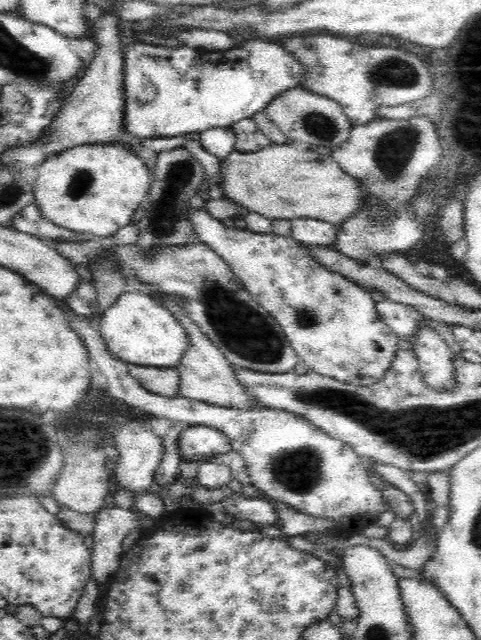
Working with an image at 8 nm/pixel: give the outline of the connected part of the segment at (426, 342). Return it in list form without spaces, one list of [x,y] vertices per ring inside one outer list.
[[[422,322],[417,326],[413,345],[424,384],[434,390],[456,388],[453,361],[458,355],[450,351],[438,331]]]

